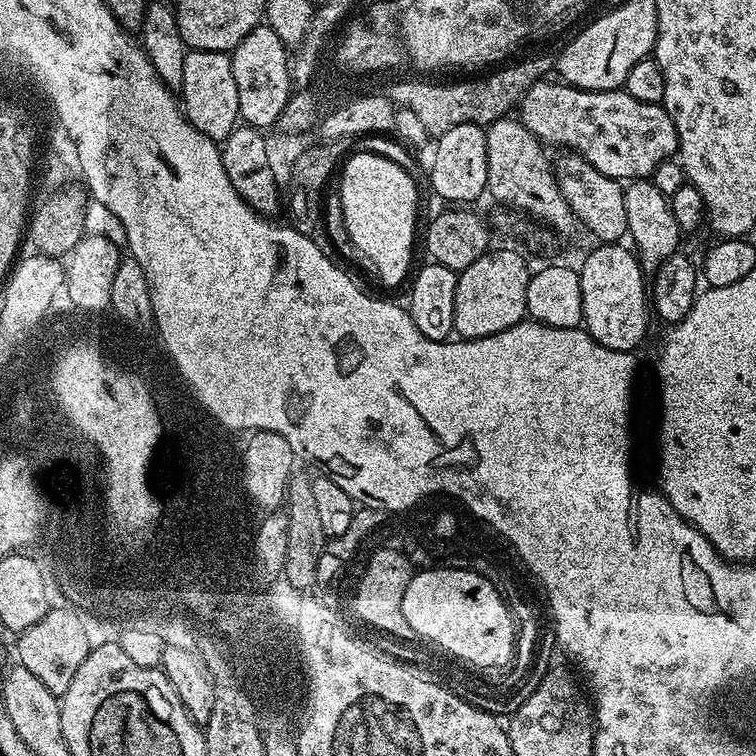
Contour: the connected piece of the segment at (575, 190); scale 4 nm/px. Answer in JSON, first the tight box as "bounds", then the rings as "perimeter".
{"bounds":[555,151,628,242],"perimeter":[[[565,151],[555,157],[556,181],[562,190],[562,196],[570,206],[577,221],[584,224],[600,242],[620,242],[625,239],[628,227],[626,226],[626,202],[624,201],[624,184],[621,181],[604,176],[590,162],[586,162],[574,152]]]}

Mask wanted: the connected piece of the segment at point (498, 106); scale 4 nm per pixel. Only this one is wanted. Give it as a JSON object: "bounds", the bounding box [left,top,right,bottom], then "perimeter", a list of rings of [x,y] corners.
{"bounds":[390,55,554,138],"perimeter":[[[551,55],[549,57],[532,56],[529,60],[520,60],[517,64],[512,63],[505,63],[489,71],[492,73],[482,77],[481,80],[460,80],[457,84],[427,84],[424,81],[427,79],[424,78],[404,80],[401,84],[393,86],[390,99],[399,107],[414,110],[414,114],[421,120],[422,126],[426,126],[428,135],[432,138],[439,138],[453,126],[463,124],[487,126],[509,115],[519,105],[520,99],[530,90],[530,86],[545,79],[554,68]]]}

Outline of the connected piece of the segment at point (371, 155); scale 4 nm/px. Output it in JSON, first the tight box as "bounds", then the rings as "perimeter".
{"bounds":[338,152,421,288],"perimeter":[[[356,152],[351,156],[352,153],[343,161],[338,185],[348,237],[352,239],[353,249],[372,263],[381,282],[388,288],[396,288],[404,279],[404,283],[409,279],[414,268],[412,243],[418,240],[416,207],[421,193],[413,173],[395,164],[390,157],[376,152]]]}

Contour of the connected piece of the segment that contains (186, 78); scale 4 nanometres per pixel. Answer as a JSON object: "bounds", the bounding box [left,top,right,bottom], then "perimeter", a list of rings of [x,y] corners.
{"bounds":[178,50,238,141],"perimeter":[[[189,50],[182,66],[182,82],[178,92],[188,123],[211,140],[224,141],[238,126],[238,86],[234,83],[232,57],[229,53]]]}

